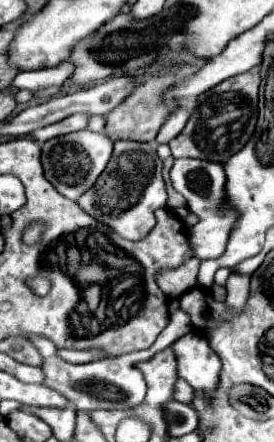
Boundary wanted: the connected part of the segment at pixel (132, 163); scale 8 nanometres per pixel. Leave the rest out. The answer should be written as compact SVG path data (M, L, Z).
M116 141L114 155L98 181L76 201L96 221L114 229L120 237L138 241L154 227L154 211L166 205L166 187L162 179L162 161L152 143Z

